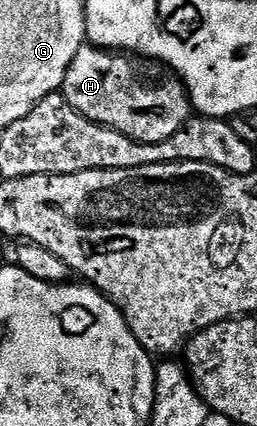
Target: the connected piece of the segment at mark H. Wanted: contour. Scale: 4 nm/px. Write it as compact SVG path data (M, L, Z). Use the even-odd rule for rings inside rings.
M95 45L82 46L78 53L74 53L74 61L70 61L70 69L66 69L62 93L66 101L70 101L70 105L74 105L74 109L90 121L101 123L103 127L114 129L139 143L157 143L166 141L166 137L174 137L174 133L182 129L194 111L184 82L164 64L135 53L121 53Z

